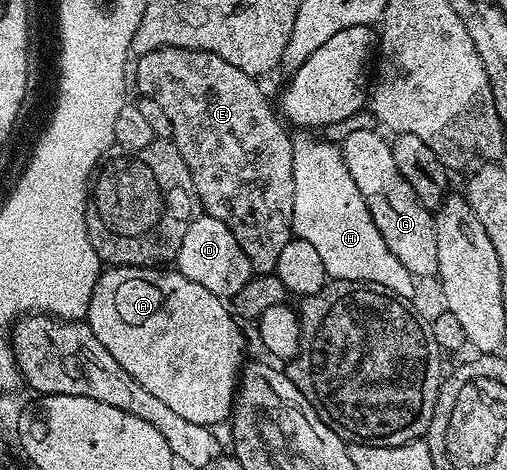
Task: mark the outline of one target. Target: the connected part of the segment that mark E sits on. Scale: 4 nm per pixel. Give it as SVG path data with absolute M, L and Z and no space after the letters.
M155 49L135 58L135 64L139 92L158 103L170 118L170 140L182 151L186 167L190 167L192 192L199 208L201 205L207 216L230 227L234 239L238 239L250 259L253 274L275 273L282 247L294 236L294 159L289 130L284 130L285 122L275 108L272 110L267 95L260 90L261 82L234 67L234 63L226 63L226 59L218 55L197 49Z

